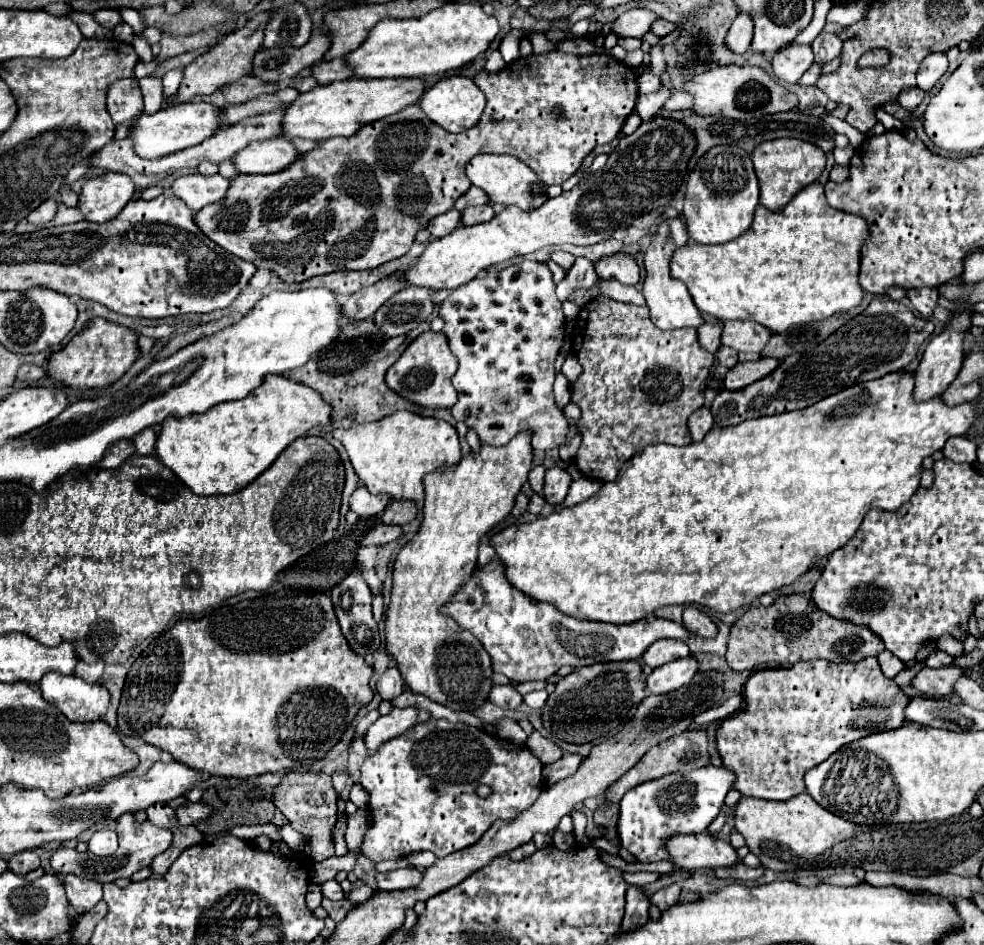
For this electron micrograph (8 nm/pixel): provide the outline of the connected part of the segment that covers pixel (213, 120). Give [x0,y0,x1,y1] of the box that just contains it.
[131,103,221,159]

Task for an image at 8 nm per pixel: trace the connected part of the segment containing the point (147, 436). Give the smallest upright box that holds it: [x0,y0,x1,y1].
[133,429,157,455]

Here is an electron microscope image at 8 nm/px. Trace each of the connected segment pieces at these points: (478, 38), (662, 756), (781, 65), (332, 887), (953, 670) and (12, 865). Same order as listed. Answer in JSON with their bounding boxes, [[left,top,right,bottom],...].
[[345,3,499,79],[603,729,709,803],[773,45,813,83],[321,879,345,901],[913,665,967,695],[9,851,39,875]]

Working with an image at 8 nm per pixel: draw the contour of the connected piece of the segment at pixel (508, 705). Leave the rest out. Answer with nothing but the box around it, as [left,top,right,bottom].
[491,685,523,709]

